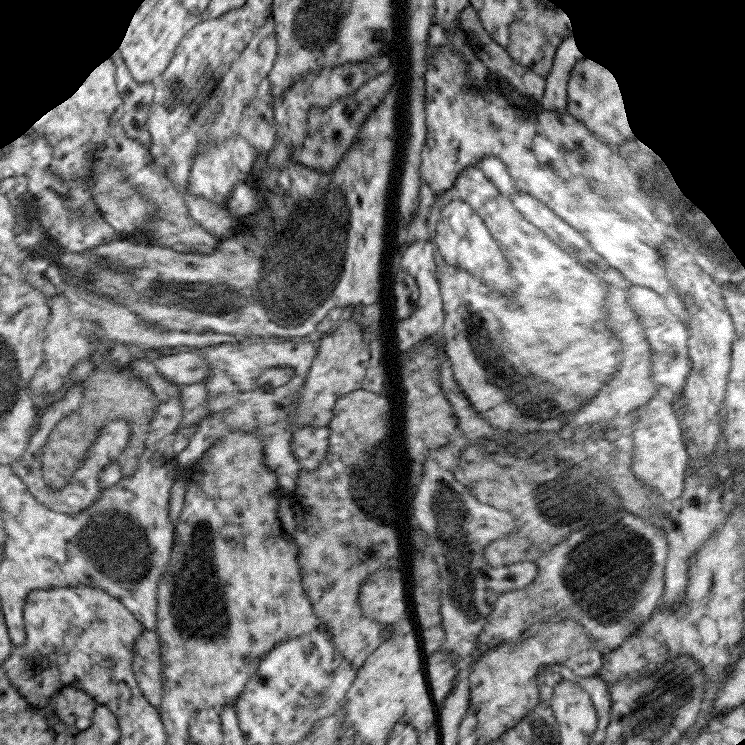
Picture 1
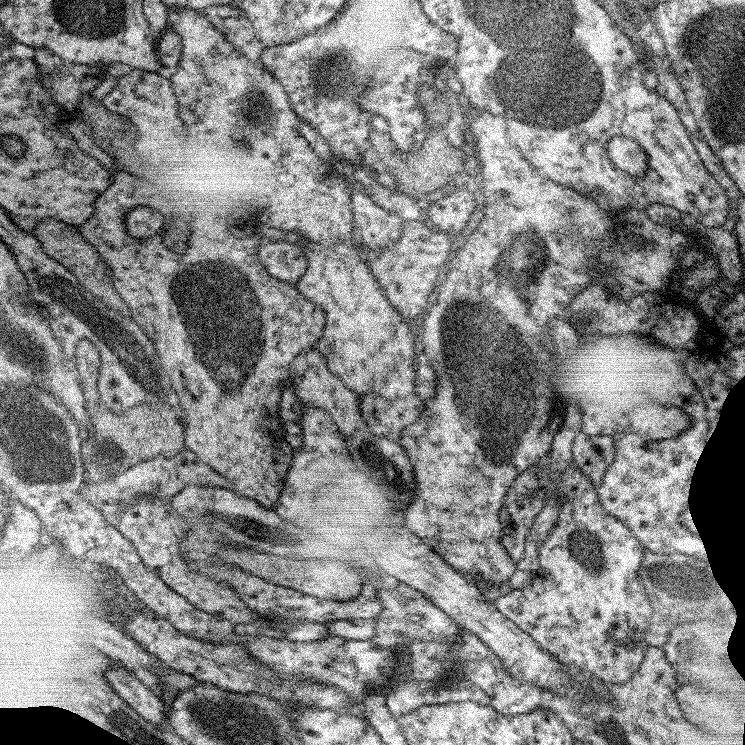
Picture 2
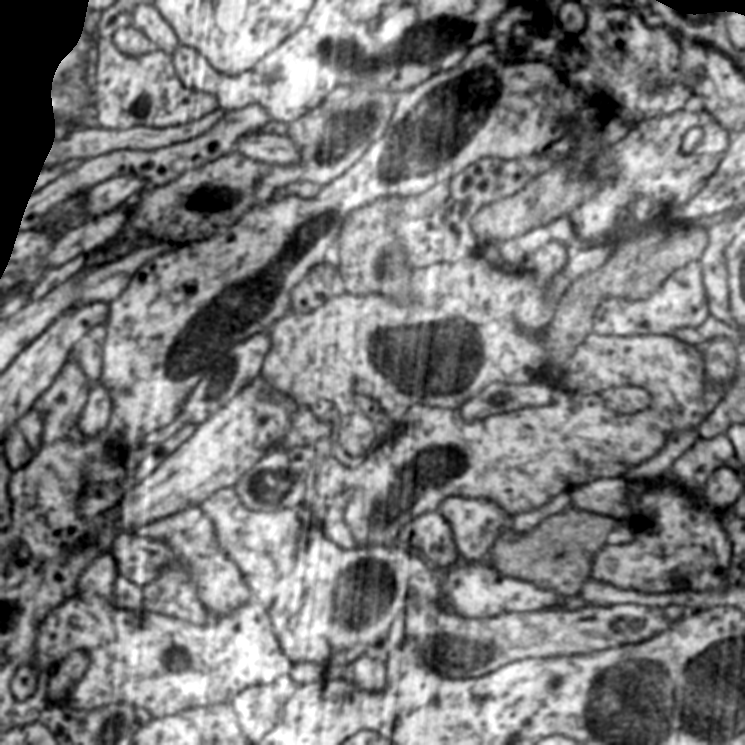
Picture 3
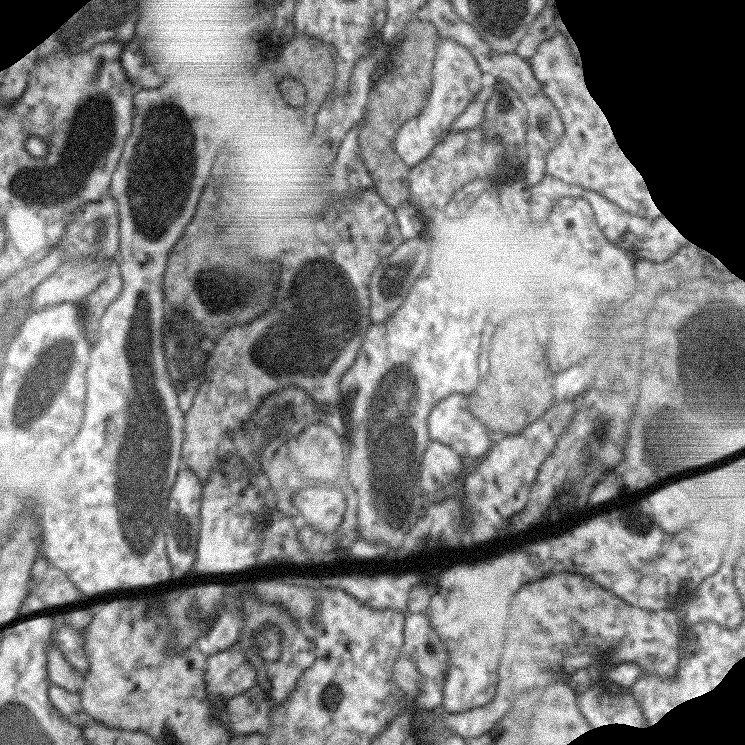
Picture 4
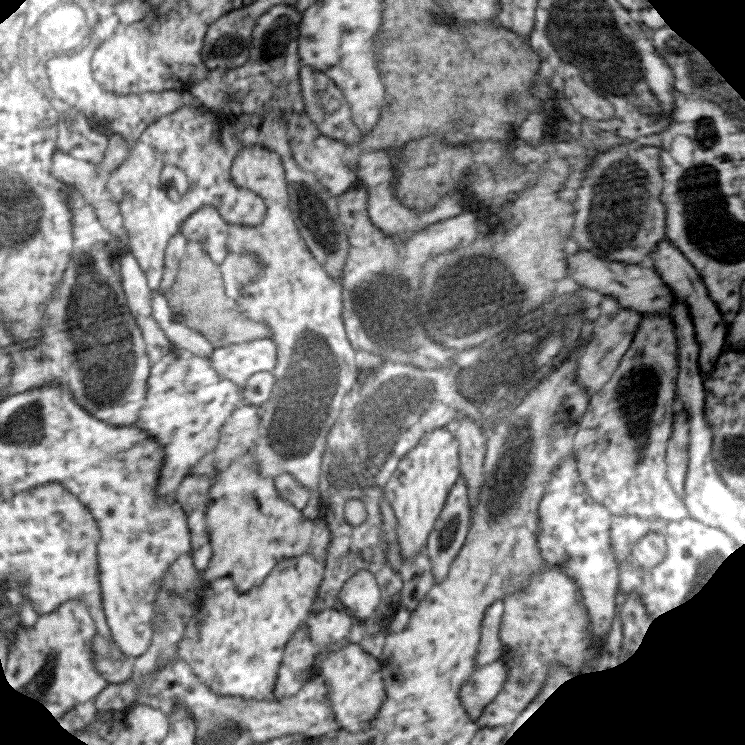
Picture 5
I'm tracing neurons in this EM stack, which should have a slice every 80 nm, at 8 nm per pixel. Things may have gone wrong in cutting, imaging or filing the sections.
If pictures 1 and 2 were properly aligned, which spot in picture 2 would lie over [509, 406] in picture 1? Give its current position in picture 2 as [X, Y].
[189, 497]

